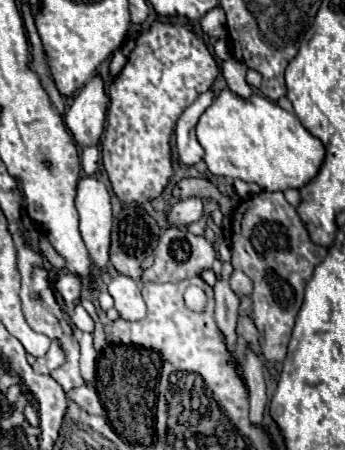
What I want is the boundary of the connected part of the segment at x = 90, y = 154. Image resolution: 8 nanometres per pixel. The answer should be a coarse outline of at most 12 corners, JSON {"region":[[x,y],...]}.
{"region":[[98,148],[82,150],[82,170],[92,176],[98,168]]}

